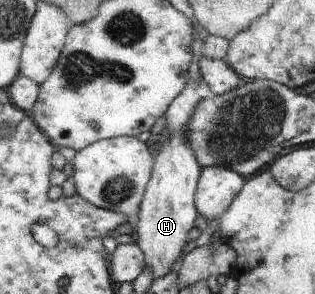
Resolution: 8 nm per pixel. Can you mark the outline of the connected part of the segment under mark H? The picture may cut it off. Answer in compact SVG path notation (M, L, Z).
M188 81L182 94L176 98L166 117L166 128L162 134L152 138L156 143L161 144L159 153L154 157L153 173L147 186L145 197L141 204L141 217L137 226L137 244L145 251L147 266L151 267L155 278L164 278L166 274L175 271L184 256L184 248L190 238L190 230L197 224L199 212L195 202L197 188L201 180L201 164L198 162L196 151L193 150L193 143L189 142L189 126L192 124L194 109L204 101L200 96L200 84Z

